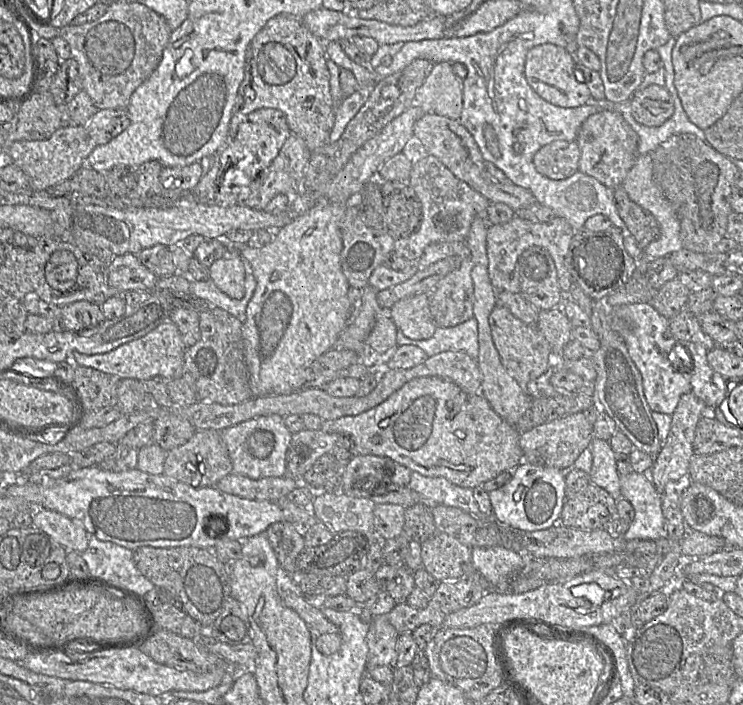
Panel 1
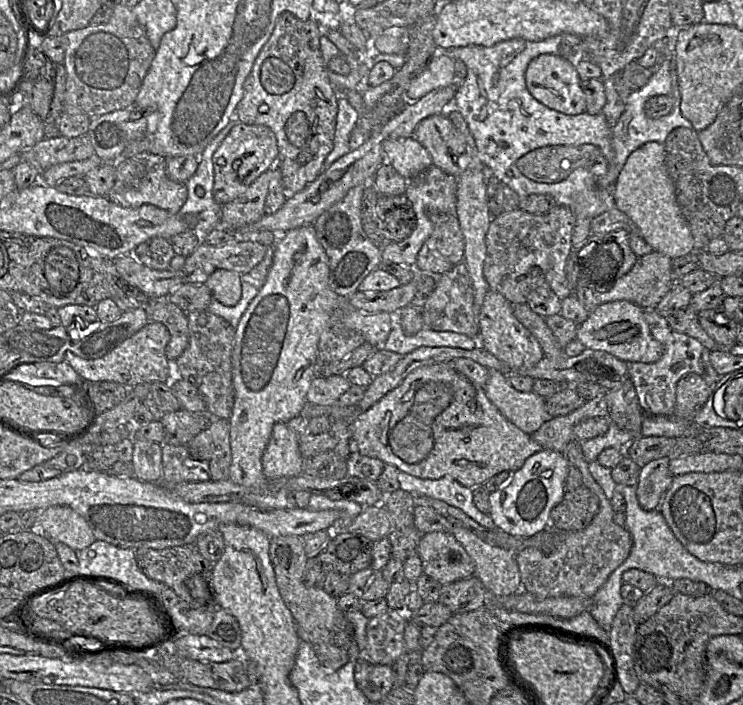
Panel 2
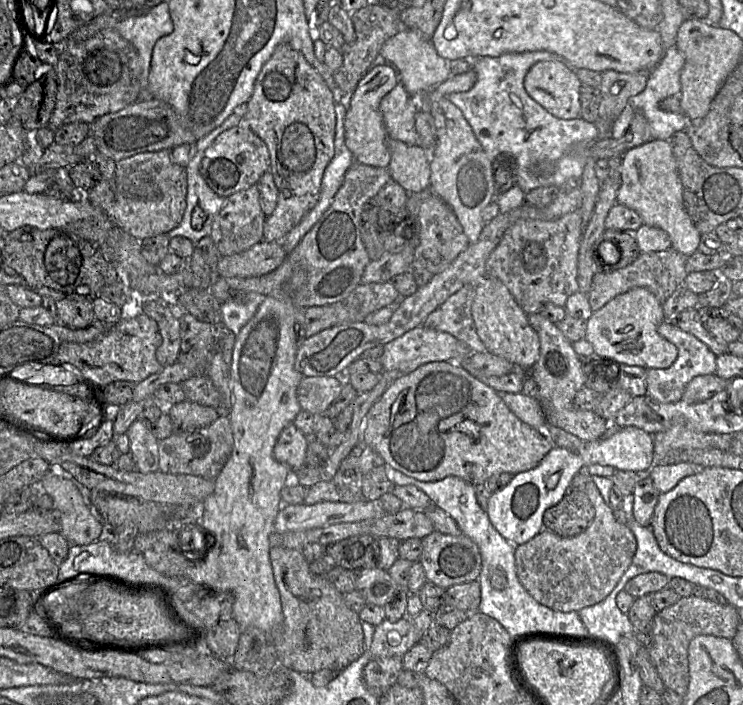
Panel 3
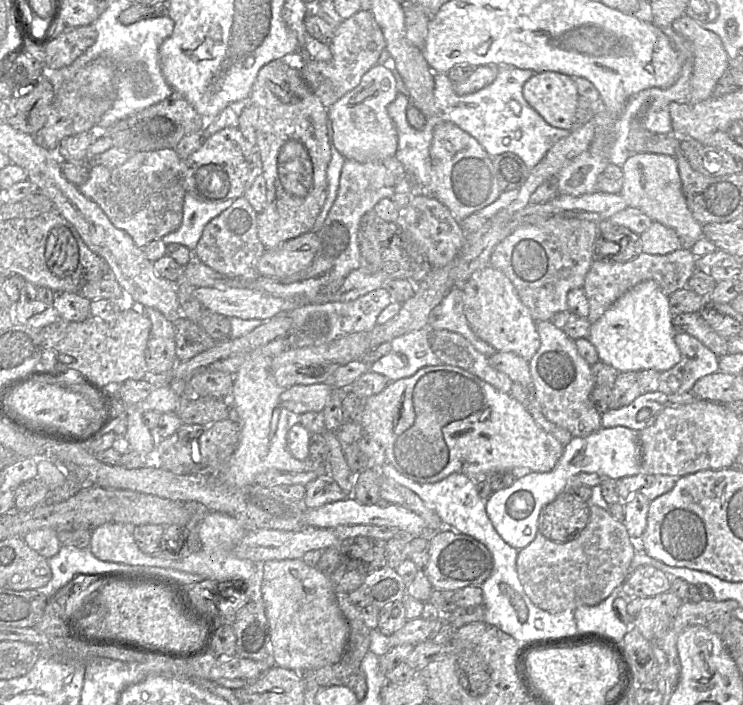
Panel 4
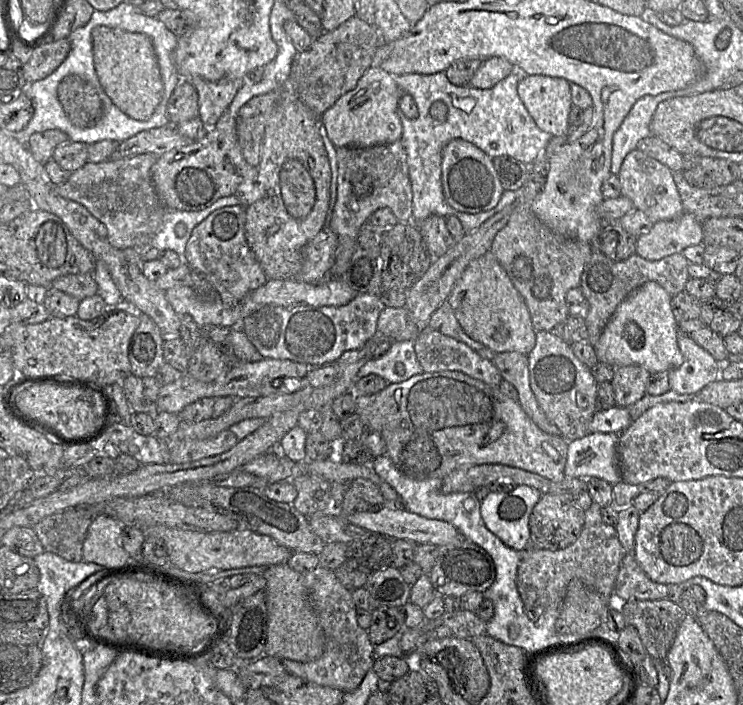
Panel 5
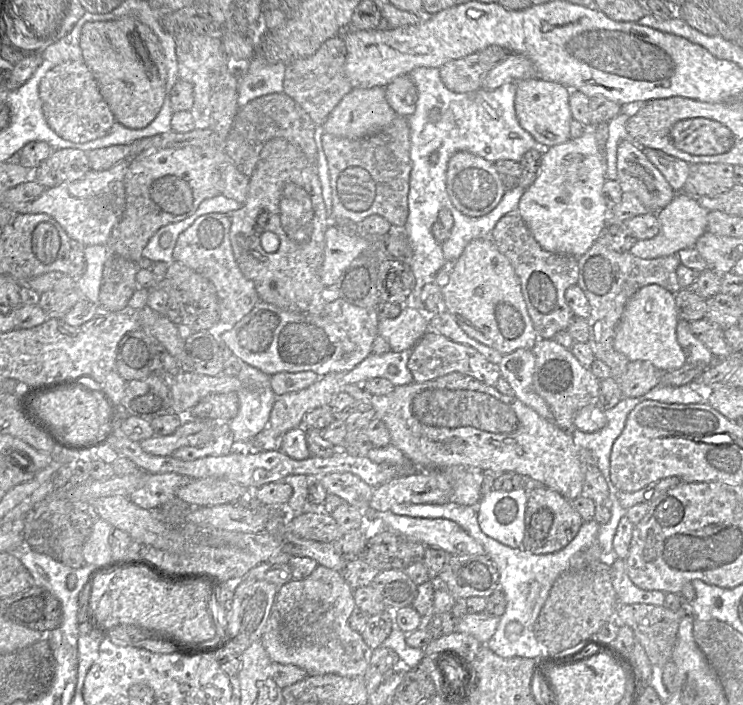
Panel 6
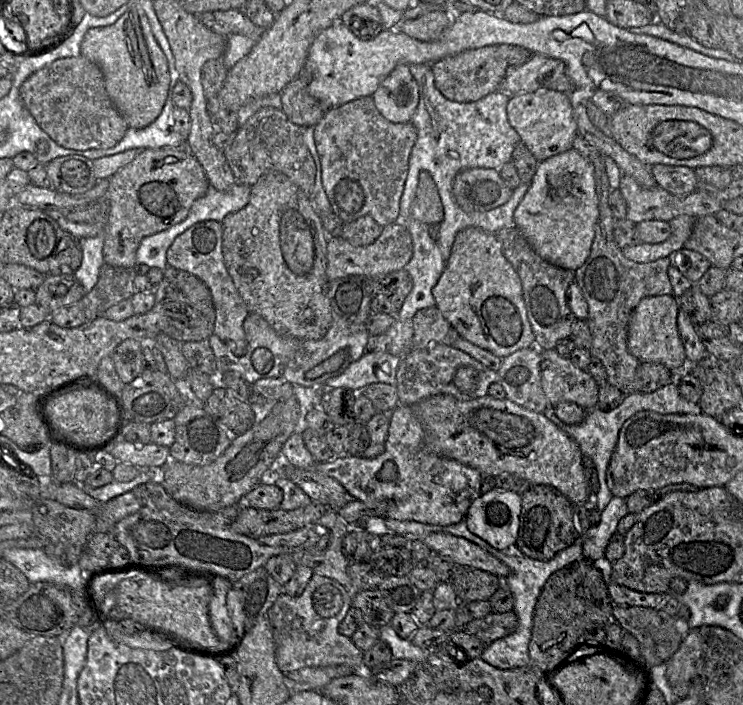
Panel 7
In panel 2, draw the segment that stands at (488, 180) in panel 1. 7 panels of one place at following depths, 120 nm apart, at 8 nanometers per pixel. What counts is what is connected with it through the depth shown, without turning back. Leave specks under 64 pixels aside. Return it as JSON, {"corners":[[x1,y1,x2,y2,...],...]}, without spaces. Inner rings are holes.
{"corners":[[446,113,423,119,414,138,429,152,433,165,458,178,469,165,464,136]]}

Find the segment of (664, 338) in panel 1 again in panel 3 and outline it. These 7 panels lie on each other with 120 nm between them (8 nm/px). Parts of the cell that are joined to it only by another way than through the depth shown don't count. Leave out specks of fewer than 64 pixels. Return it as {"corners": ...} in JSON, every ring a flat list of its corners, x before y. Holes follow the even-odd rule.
{"corners":[[664,320,657,329,660,336,673,343,678,349,678,357,666,369,646,370,646,396,660,404,674,403,682,400,686,385,696,376,714,374,716,371,716,355,692,334,682,331]]}

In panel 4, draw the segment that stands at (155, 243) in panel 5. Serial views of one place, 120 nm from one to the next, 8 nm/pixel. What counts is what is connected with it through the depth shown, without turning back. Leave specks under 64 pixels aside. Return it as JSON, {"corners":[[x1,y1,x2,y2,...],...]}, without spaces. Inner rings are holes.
{"corners":[[186,193,183,204,183,218,177,230,162,238,166,244,178,243,191,251,196,248,204,227,216,216,233,204,228,199,218,202,204,202]]}

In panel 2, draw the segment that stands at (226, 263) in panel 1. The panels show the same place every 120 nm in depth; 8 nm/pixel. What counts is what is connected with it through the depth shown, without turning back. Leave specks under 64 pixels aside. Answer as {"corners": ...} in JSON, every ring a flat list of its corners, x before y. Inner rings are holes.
{"corners":[[219,269,205,282,213,298,227,307,235,306,241,299,242,275,237,272]]}

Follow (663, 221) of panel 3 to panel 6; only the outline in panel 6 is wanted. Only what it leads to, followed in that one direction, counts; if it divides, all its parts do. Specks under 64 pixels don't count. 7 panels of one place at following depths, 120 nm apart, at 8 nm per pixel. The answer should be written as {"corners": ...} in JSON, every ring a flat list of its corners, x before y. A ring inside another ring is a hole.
{"corners":[[625,139,617,148,617,180,623,192,632,192,653,213,676,196,662,173,648,160,643,148]]}

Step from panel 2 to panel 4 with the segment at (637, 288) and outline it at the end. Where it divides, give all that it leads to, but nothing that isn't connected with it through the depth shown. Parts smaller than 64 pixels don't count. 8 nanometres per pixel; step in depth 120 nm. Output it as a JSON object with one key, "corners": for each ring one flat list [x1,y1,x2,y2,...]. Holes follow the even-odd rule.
{"corners":[[686,248,678,249,666,255,653,255,642,252,636,258,625,263,596,259,592,263,583,285,589,303,589,316,587,319,590,323,597,321,624,293,645,280,657,282,662,291,670,296,677,290,686,287,689,278,697,269,697,257,695,257,691,249]]}

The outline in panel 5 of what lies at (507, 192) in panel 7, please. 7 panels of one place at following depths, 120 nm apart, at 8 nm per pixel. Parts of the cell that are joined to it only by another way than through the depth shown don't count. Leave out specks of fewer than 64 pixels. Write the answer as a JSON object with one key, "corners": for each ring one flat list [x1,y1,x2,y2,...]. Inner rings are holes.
{"corners":[[451,140,442,151,441,182,446,202,455,210,478,214,494,208,504,190,492,159,477,146,462,140]]}

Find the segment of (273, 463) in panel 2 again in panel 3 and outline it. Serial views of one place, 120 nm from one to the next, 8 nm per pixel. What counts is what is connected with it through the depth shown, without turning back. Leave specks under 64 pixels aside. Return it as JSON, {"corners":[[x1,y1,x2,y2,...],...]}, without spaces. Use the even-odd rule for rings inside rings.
{"corners":[[290,423,279,434,273,447,273,457,293,471,299,470,305,466,307,441,308,438]]}

